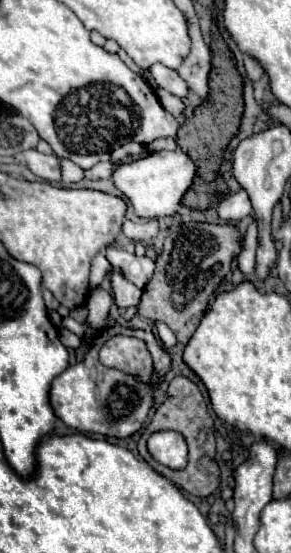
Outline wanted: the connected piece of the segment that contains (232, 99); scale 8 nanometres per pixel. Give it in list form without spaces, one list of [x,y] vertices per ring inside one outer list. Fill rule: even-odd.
[[[213,41],[211,43],[211,55],[213,55],[213,69],[209,75],[209,99],[201,103],[197,109],[197,115],[189,117],[177,135],[177,143],[181,151],[185,151],[197,165],[197,177],[191,185],[191,189],[183,197],[183,205],[191,209],[209,209],[215,207],[223,193],[221,193],[221,177],[219,177],[219,167],[223,163],[223,153],[229,145],[229,141],[237,135],[239,125],[241,125],[241,115],[243,115],[243,77],[237,71],[235,57],[229,51],[229,47],[223,41]],[[195,135],[197,135],[197,145],[195,145]]]

